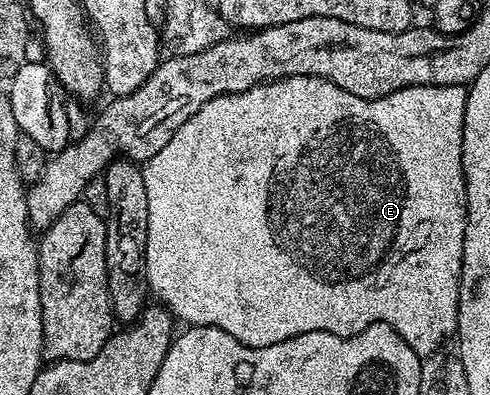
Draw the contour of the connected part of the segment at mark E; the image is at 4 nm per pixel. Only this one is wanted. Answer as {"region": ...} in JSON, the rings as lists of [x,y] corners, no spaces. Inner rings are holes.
{"region":[[[293,75],[287,79],[274,79],[270,83],[261,83],[247,91],[235,95],[221,95],[208,101],[191,119],[184,121],[180,129],[156,153],[156,157],[147,159],[142,167],[144,189],[148,189],[148,245],[146,246],[146,285],[151,296],[154,295],[159,304],[165,307],[175,320],[186,322],[190,327],[215,327],[224,329],[236,341],[249,347],[267,347],[280,341],[288,341],[300,333],[327,331],[333,335],[355,335],[373,323],[387,323],[412,345],[419,357],[433,355],[443,346],[446,338],[455,334],[458,325],[458,298],[460,297],[460,277],[462,276],[462,258],[464,257],[464,229],[466,228],[466,178],[462,172],[462,134],[464,133],[464,109],[466,108],[465,86],[440,85],[439,87],[405,87],[379,99],[356,97],[344,89],[340,89],[331,79],[321,79],[318,75]]]}

